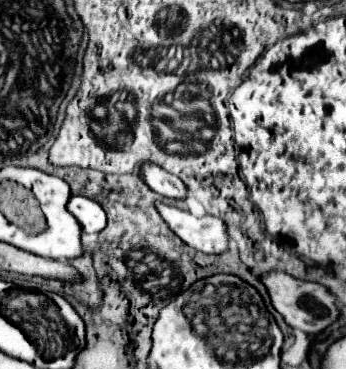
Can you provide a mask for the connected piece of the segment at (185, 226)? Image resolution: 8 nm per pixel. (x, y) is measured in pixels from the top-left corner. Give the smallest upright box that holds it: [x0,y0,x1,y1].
[153,201,227,253]

